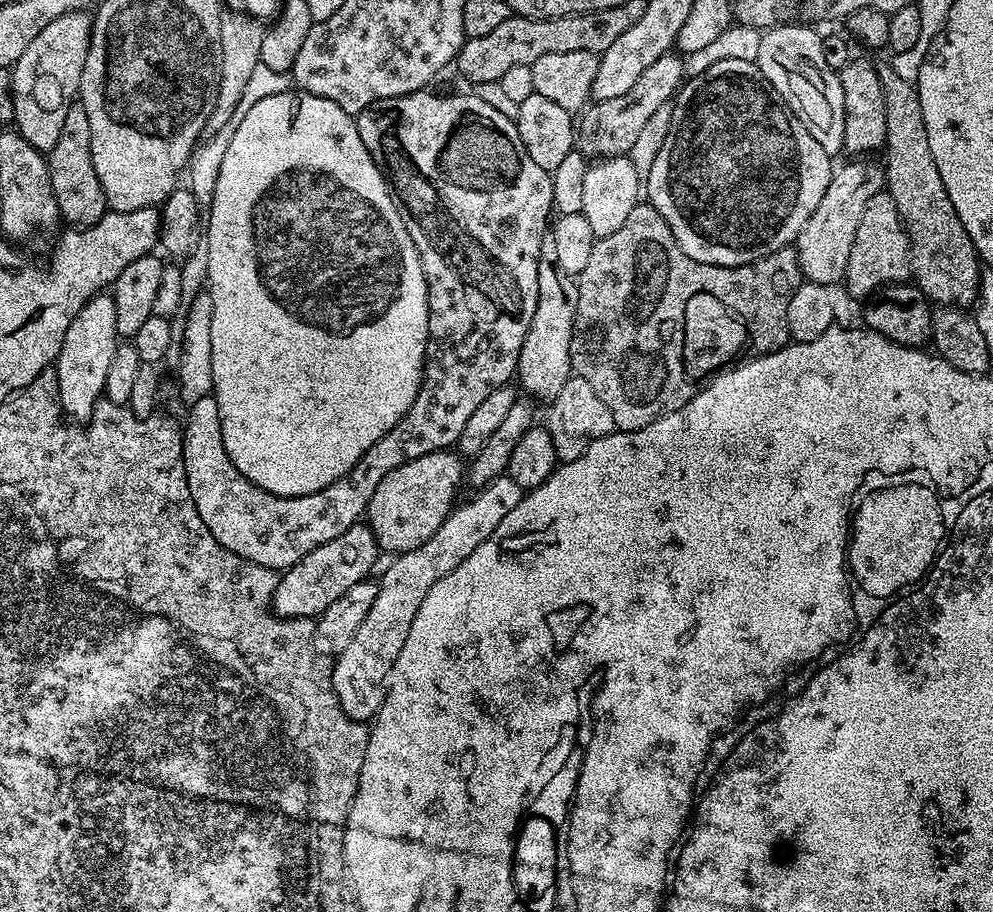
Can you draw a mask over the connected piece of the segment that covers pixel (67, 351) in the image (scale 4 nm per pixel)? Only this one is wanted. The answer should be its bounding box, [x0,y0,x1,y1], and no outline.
[54,294,117,422]

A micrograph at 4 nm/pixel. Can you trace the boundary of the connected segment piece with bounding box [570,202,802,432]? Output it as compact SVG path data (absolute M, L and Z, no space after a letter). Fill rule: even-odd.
M647 202L638 203L634 206L634 210L630 210L630 215L627 216L626 222L622 222L619 230L614 230L614 234L597 239L594 250L590 250L590 258L586 261L586 270L582 270L578 277L578 310L574 318L570 342L572 371L575 375L586 378L590 386L594 386L594 394L598 394L602 402L606 402L606 410L610 410L619 431L633 432L639 428L645 428L658 418L668 416L672 412L677 412L682 406L686 406L686 402L696 397L709 378L727 369L737 358L764 356L767 352L776 352L789 343L786 310L794 290L800 283L802 283L802 277L795 247L780 248L769 256L763 256L742 266L718 266L698 262L690 258L690 254L686 254L682 246L678 246L670 226L666 226L662 214L658 214L655 206Z

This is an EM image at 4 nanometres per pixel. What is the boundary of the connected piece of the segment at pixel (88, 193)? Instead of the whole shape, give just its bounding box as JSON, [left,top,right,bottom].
[46,102,109,228]

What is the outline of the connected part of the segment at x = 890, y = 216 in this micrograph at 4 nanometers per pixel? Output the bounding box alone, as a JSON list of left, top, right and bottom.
[842,191,911,298]

